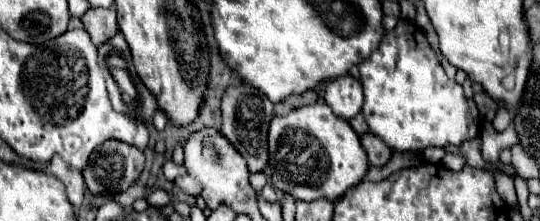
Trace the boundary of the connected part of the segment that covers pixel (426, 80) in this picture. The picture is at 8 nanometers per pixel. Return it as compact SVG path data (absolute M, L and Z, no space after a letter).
M400 21L396 29L388 31L380 47L360 63L360 81L364 87L362 115L370 127L370 133L380 137L392 151L424 151L428 147L460 145L462 141L476 139L480 133L480 113L474 101L464 97L462 85L448 79L434 49L426 41L424 31L408 21Z

